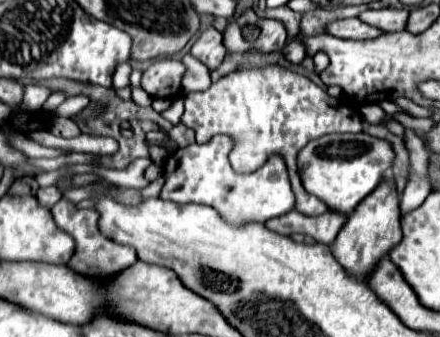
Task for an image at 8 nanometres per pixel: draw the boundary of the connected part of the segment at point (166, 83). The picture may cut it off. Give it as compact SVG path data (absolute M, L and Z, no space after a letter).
M161 57L151 63L151 67L143 73L141 87L151 97L161 99L177 99L181 95L181 81L185 77L185 65L179 59Z

